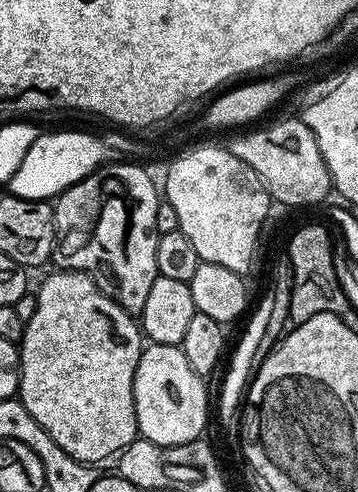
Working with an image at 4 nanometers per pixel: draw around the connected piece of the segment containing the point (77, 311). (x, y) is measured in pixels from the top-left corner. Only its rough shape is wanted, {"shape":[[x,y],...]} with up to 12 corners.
{"shape":[[52,270],[18,399],[99,465],[138,436],[142,329],[84,272]]}

